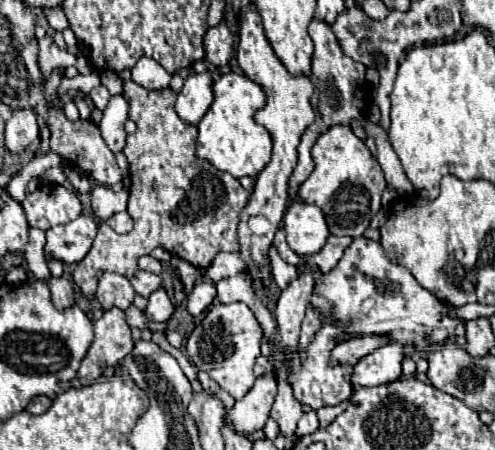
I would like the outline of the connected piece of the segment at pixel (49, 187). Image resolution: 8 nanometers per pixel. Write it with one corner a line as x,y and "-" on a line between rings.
41,184
21,202
29,226
47,230
53,224
65,224
81,214
81,200
75,190
59,184

